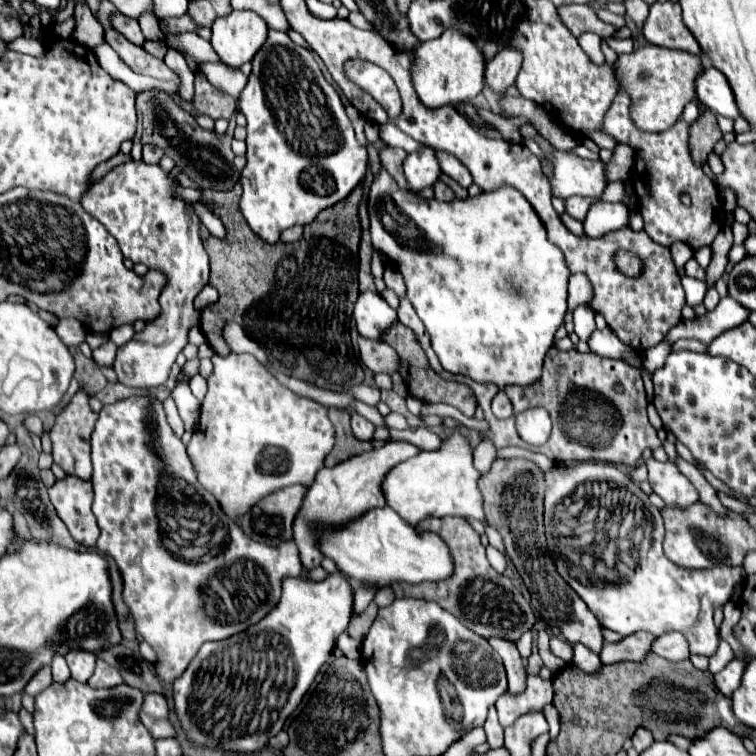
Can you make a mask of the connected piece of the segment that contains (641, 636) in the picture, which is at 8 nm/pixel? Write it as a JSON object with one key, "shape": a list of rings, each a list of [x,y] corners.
{"shape":[[[636,632],[632,636],[626,636],[624,640],[616,644],[604,644],[600,658],[604,664],[616,664],[616,662],[638,662],[646,660],[646,652],[650,652],[652,642],[656,638],[650,632]]]}

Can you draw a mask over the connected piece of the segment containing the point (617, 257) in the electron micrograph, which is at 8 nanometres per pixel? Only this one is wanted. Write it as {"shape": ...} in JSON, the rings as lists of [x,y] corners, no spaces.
{"shape":[[[618,250],[614,254],[614,264],[616,268],[630,278],[638,278],[642,274],[642,260],[638,260],[638,256],[634,256],[632,252],[622,252]]]}

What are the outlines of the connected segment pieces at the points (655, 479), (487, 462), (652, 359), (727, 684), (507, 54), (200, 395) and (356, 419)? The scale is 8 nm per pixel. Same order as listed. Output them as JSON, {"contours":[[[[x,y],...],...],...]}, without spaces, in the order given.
{"contours":[[[[650,458],[646,462],[648,466],[648,482],[652,490],[664,500],[666,506],[678,506],[688,508],[688,504],[698,502],[698,492],[690,484],[690,480],[672,464],[672,462],[658,462]]],[[[484,440],[474,448],[474,466],[480,472],[488,472],[494,460],[496,460],[496,448],[492,446],[490,440]]],[[[660,342],[660,344],[644,351],[642,365],[653,374],[658,368],[661,368],[666,358],[672,351],[672,344]]],[[[730,660],[730,662],[726,664],[726,668],[714,676],[716,688],[718,688],[724,696],[732,696],[732,692],[734,692],[734,690],[738,688],[738,684],[740,684],[740,678],[742,678],[742,674],[744,674],[744,668],[746,668],[746,662],[744,662],[744,660]]],[[[506,48],[500,50],[488,64],[484,70],[484,84],[488,88],[492,88],[496,94],[504,96],[506,90],[514,84],[518,70],[522,64],[522,56],[518,50],[514,48]]],[[[197,374],[189,382],[189,387],[192,390],[192,393],[199,399],[202,400],[205,397],[205,394],[208,389],[207,380]]],[[[352,416],[352,432],[354,432],[354,436],[356,436],[358,440],[372,440],[374,430],[376,430],[374,424],[368,422],[366,418],[362,418],[362,416]]]]}

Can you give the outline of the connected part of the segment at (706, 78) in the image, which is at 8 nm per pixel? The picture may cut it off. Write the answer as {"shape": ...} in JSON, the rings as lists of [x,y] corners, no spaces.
{"shape":[[[706,66],[700,72],[696,92],[698,92],[698,100],[702,104],[706,104],[714,114],[720,114],[720,116],[726,116],[732,120],[736,120],[740,116],[740,110],[734,100],[734,92],[732,92],[726,76],[720,70],[716,70],[714,66]]]}

